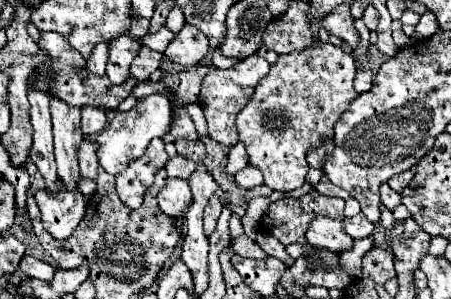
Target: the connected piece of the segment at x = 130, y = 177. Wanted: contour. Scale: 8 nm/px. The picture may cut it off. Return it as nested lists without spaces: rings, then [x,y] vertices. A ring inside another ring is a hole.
[[[154,138],[142,158],[134,160],[124,172],[116,174],[116,192],[128,208],[138,208],[146,190],[154,184],[154,176],[168,162],[162,138]]]

